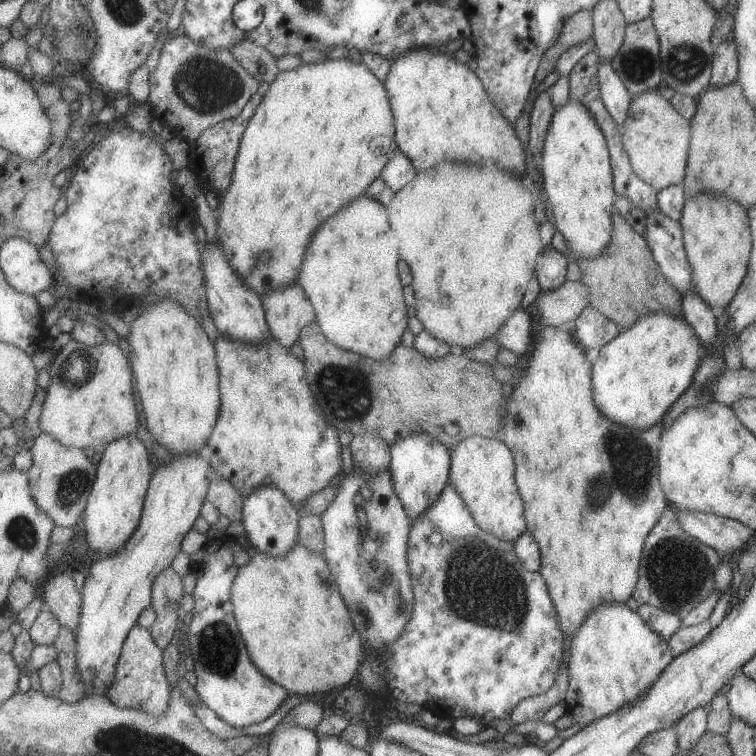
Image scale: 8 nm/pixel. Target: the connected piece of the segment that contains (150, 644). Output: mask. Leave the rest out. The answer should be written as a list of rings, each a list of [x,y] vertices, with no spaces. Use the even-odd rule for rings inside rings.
[[[138,624],[134,625],[124,641],[112,684],[108,684],[105,695],[119,708],[143,711],[150,715],[167,712],[173,688],[166,676],[163,656],[163,650],[156,644],[150,631]]]

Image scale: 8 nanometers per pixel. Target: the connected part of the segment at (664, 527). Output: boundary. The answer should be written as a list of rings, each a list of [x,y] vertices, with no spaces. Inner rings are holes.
[[[670,507],[646,538],[633,597],[640,605],[649,604],[664,612],[677,612],[680,616],[685,616],[714,592],[715,568],[718,568],[721,557],[711,546],[684,532],[676,511]]]

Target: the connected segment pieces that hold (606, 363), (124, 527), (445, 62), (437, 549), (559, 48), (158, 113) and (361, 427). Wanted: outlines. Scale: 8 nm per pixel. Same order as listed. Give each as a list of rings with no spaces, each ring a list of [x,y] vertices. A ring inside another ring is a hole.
[[[656,312],[656,314],[639,315],[640,320],[636,320],[636,324],[632,325],[632,328],[628,330],[621,330],[620,334],[613,338],[599,350],[599,357],[595,364],[592,366],[592,396],[594,396],[594,404],[600,408],[600,412],[620,426],[628,428],[628,430],[648,430],[652,426],[656,426],[658,422],[662,421],[667,410],[690,388],[692,380],[696,374],[696,368],[700,366],[700,360],[702,360],[703,344],[701,340],[696,336],[695,330],[686,322],[684,317],[672,316],[667,312]]]
[[[136,432],[124,438],[112,440],[103,451],[96,480],[78,528],[78,530],[84,530],[88,546],[94,552],[100,552],[98,557],[118,552],[120,548],[124,548],[126,540],[130,540],[132,533],[136,532],[155,465]]]
[[[420,48],[420,50],[410,50],[404,56],[398,56],[394,62],[391,62],[390,71],[383,83],[394,115],[394,149],[407,156],[417,172],[422,172],[438,162],[462,160],[462,162],[476,162],[476,164],[512,162],[514,166],[508,170],[514,174],[524,174],[526,150],[522,147],[514,125],[490,100],[488,92],[484,90],[483,82],[480,82],[475,71],[470,70],[466,63],[454,60],[454,56],[445,49]]]
[[[446,485],[446,488],[440,493],[440,498],[436,504],[432,504],[422,516],[418,516],[411,524],[410,538],[408,539],[408,566],[410,566],[410,576],[412,576],[412,592],[414,594],[414,608],[412,618],[404,626],[404,632],[388,646],[382,648],[380,654],[370,654],[374,658],[382,656],[382,664],[386,668],[386,680],[388,680],[388,690],[390,698],[397,701],[416,704],[440,718],[451,719],[470,717],[482,722],[483,725],[490,724],[492,720],[510,720],[513,708],[520,704],[522,700],[535,697],[548,692],[560,672],[562,656],[564,650],[564,632],[560,628],[558,615],[552,599],[550,598],[548,587],[544,577],[538,573],[528,572],[523,564],[520,564],[514,550],[514,543],[503,541],[493,534],[484,532],[478,528],[473,514],[468,510],[466,503],[452,485]]]
[[[581,10],[573,14],[564,23],[564,28],[560,32],[558,40],[544,52],[538,70],[536,71],[536,78],[533,82],[531,95],[526,100],[524,110],[531,112],[533,108],[534,90],[536,86],[542,84],[542,80],[551,73],[556,65],[556,62],[566,50],[576,46],[576,44],[586,44],[593,36],[593,12],[590,10]]]
[[[186,34],[172,35],[163,45],[160,61],[153,72],[149,73],[150,97],[148,104],[151,106],[152,115],[167,126],[173,137],[178,137],[185,142],[196,141],[202,133],[220,122],[237,118],[244,106],[256,94],[260,81],[252,77],[245,67],[234,59],[230,49],[208,49],[195,44]]]
[[[316,320],[302,330],[299,342],[304,350],[303,363],[312,394],[318,400],[329,423],[339,431],[350,432],[354,436],[380,435],[389,446],[409,436],[429,434],[447,446],[450,451],[462,439],[476,435],[496,439],[496,432],[500,432],[502,407],[506,402],[507,392],[502,392],[500,380],[496,380],[493,367],[470,358],[464,352],[454,350],[444,358],[430,360],[422,356],[416,348],[409,348],[400,343],[386,360],[375,361],[332,344],[324,336]],[[449,423],[456,424],[460,428],[460,432],[454,437],[444,430]]]

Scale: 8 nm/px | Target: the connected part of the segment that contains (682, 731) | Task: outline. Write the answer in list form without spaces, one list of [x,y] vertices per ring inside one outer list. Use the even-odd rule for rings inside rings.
[[[709,704],[704,708],[696,708],[677,722],[678,752],[676,754],[680,754],[680,752],[688,754],[696,746],[696,742],[702,738],[707,730],[709,708]]]

